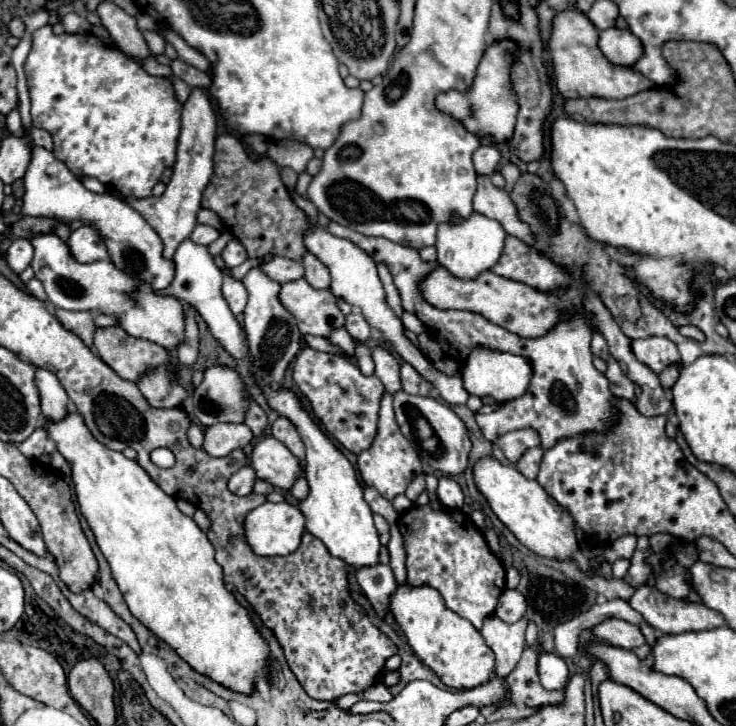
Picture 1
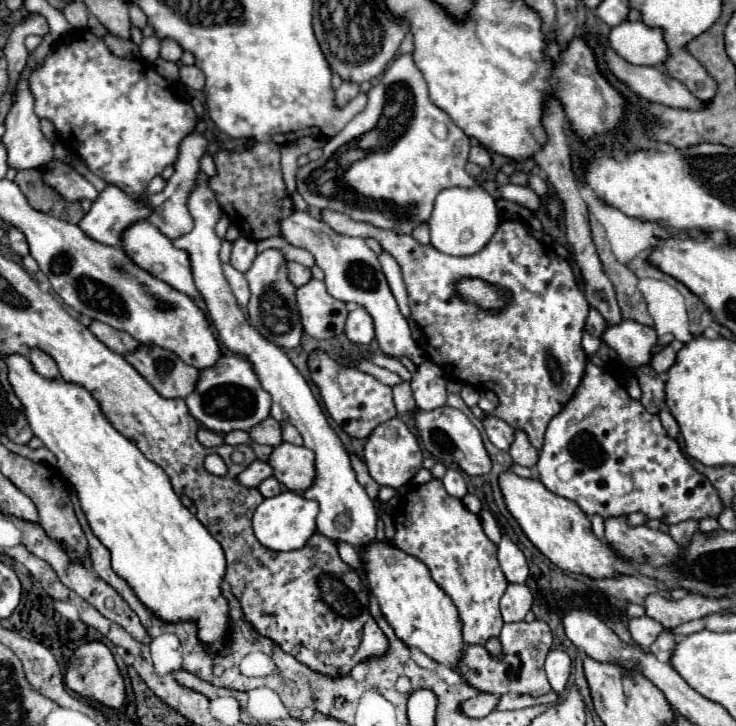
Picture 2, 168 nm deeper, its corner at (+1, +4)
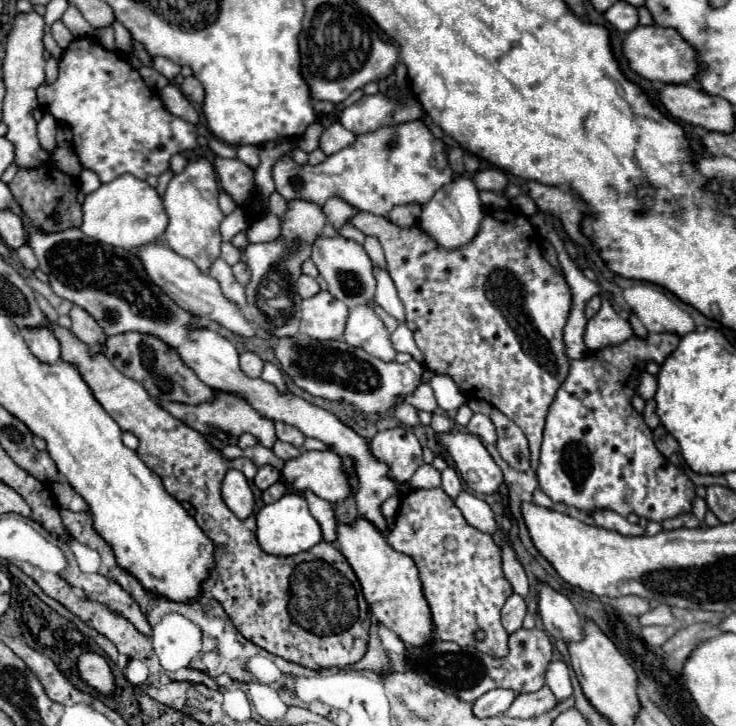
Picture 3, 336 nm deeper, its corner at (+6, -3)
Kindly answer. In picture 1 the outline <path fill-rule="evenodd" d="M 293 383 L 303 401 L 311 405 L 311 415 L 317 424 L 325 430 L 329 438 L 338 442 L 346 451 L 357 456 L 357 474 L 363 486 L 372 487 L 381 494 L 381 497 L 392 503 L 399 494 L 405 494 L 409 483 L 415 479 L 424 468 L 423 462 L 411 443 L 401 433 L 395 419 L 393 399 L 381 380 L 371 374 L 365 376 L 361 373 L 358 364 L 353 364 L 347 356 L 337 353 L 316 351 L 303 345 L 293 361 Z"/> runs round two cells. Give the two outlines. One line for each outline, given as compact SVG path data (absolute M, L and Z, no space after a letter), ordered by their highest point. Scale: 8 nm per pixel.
M303 345L297 356L294 357L292 373L293 383L299 397L311 404L311 415L317 421L317 424L325 430L329 438L334 439L346 451L351 451L356 456L365 449L369 449L375 440L375 436L377 436L380 400L383 392L386 391L381 380L375 374L363 375L358 364L351 363L347 356L316 351L316 349L311 349L306 345Z
M384 391L380 400L377 436L369 449L365 449L357 456L357 474L361 484L372 487L390 503L395 500L397 495L405 494L409 483L424 468L417 451L413 449L397 425L392 402L389 391Z

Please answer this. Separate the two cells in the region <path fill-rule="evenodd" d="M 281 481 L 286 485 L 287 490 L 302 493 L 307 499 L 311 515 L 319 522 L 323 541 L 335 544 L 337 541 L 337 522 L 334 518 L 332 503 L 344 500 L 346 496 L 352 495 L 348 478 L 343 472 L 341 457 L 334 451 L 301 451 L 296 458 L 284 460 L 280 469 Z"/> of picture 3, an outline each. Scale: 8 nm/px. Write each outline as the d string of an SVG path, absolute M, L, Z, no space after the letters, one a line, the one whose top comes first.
M307 450L301 451L296 458L284 460L284 464L280 469L281 481L286 485L287 490L296 491L298 493L311 493L327 500L327 502L339 502L344 500L346 496L352 495L349 487L348 478L343 472L341 465L341 457L334 451L315 451Z
M310 491L302 493L302 496L307 499L311 515L319 522L323 541L329 544L335 544L337 541L337 522L334 518L334 512L331 502L318 498Z

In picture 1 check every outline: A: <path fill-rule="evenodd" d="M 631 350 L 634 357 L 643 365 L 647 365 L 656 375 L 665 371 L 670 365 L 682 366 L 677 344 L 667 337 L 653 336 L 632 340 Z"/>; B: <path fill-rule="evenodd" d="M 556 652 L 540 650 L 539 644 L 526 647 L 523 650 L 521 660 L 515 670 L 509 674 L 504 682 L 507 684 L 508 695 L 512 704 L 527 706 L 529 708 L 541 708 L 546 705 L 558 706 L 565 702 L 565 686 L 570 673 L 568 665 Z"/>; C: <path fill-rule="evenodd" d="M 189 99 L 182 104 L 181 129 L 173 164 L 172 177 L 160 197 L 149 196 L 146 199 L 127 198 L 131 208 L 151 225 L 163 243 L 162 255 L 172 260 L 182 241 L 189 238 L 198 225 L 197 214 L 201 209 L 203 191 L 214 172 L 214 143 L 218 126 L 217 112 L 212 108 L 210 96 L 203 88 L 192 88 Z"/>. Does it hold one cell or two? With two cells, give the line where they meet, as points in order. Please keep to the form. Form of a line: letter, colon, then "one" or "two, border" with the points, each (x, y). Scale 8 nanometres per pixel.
A: one
B: two, border (540, 650), (536, 656), (538, 681), (545, 688), (563, 690)
C: one

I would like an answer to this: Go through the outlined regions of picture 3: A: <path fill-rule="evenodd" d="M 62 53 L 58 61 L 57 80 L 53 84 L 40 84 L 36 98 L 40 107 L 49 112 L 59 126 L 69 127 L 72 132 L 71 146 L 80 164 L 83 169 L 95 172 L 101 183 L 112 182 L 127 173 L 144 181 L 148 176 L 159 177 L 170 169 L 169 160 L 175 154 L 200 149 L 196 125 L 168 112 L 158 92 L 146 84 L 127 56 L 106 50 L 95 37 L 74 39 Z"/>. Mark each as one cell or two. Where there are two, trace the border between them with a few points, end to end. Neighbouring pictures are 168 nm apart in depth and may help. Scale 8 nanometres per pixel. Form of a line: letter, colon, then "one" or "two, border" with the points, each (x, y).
A: one

